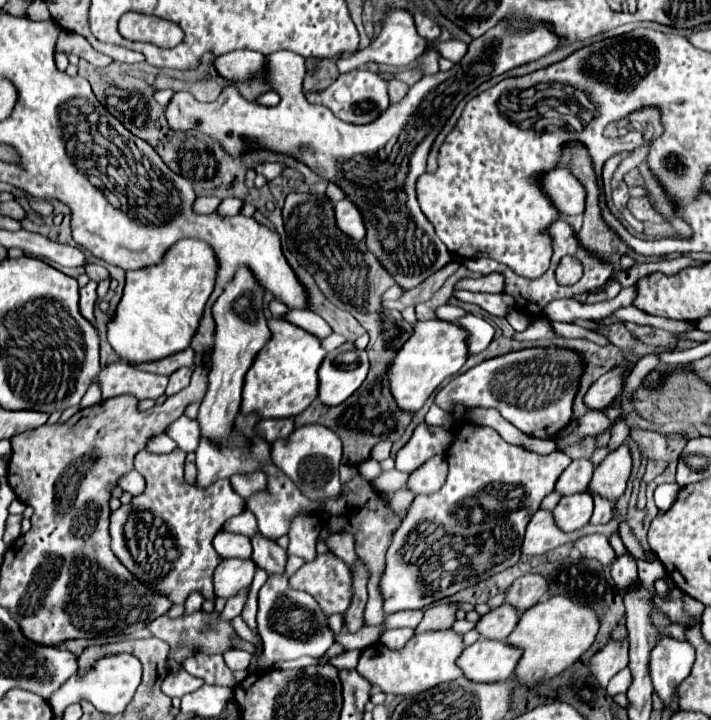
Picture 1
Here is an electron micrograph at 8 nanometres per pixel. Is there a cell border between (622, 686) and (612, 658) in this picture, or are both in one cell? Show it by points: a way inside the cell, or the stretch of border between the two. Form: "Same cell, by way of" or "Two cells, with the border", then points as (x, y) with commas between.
Two cells, with the border (606, 689), (608, 683), (621, 670), (628, 666)

